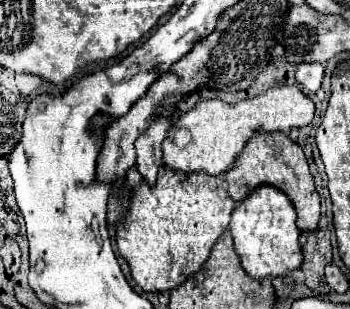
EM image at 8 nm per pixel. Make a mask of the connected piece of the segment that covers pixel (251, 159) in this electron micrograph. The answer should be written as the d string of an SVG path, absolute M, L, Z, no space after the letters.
M257 132L243 152L239 154L239 160L225 172L225 182L227 182L227 192L229 196L239 202L243 196L247 196L255 186L259 184L271 184L277 186L281 192L289 196L297 210L297 226L301 232L313 232L317 230L319 224L319 194L315 190L313 176L309 172L309 164L305 160L303 150L291 142L291 138L283 132Z

